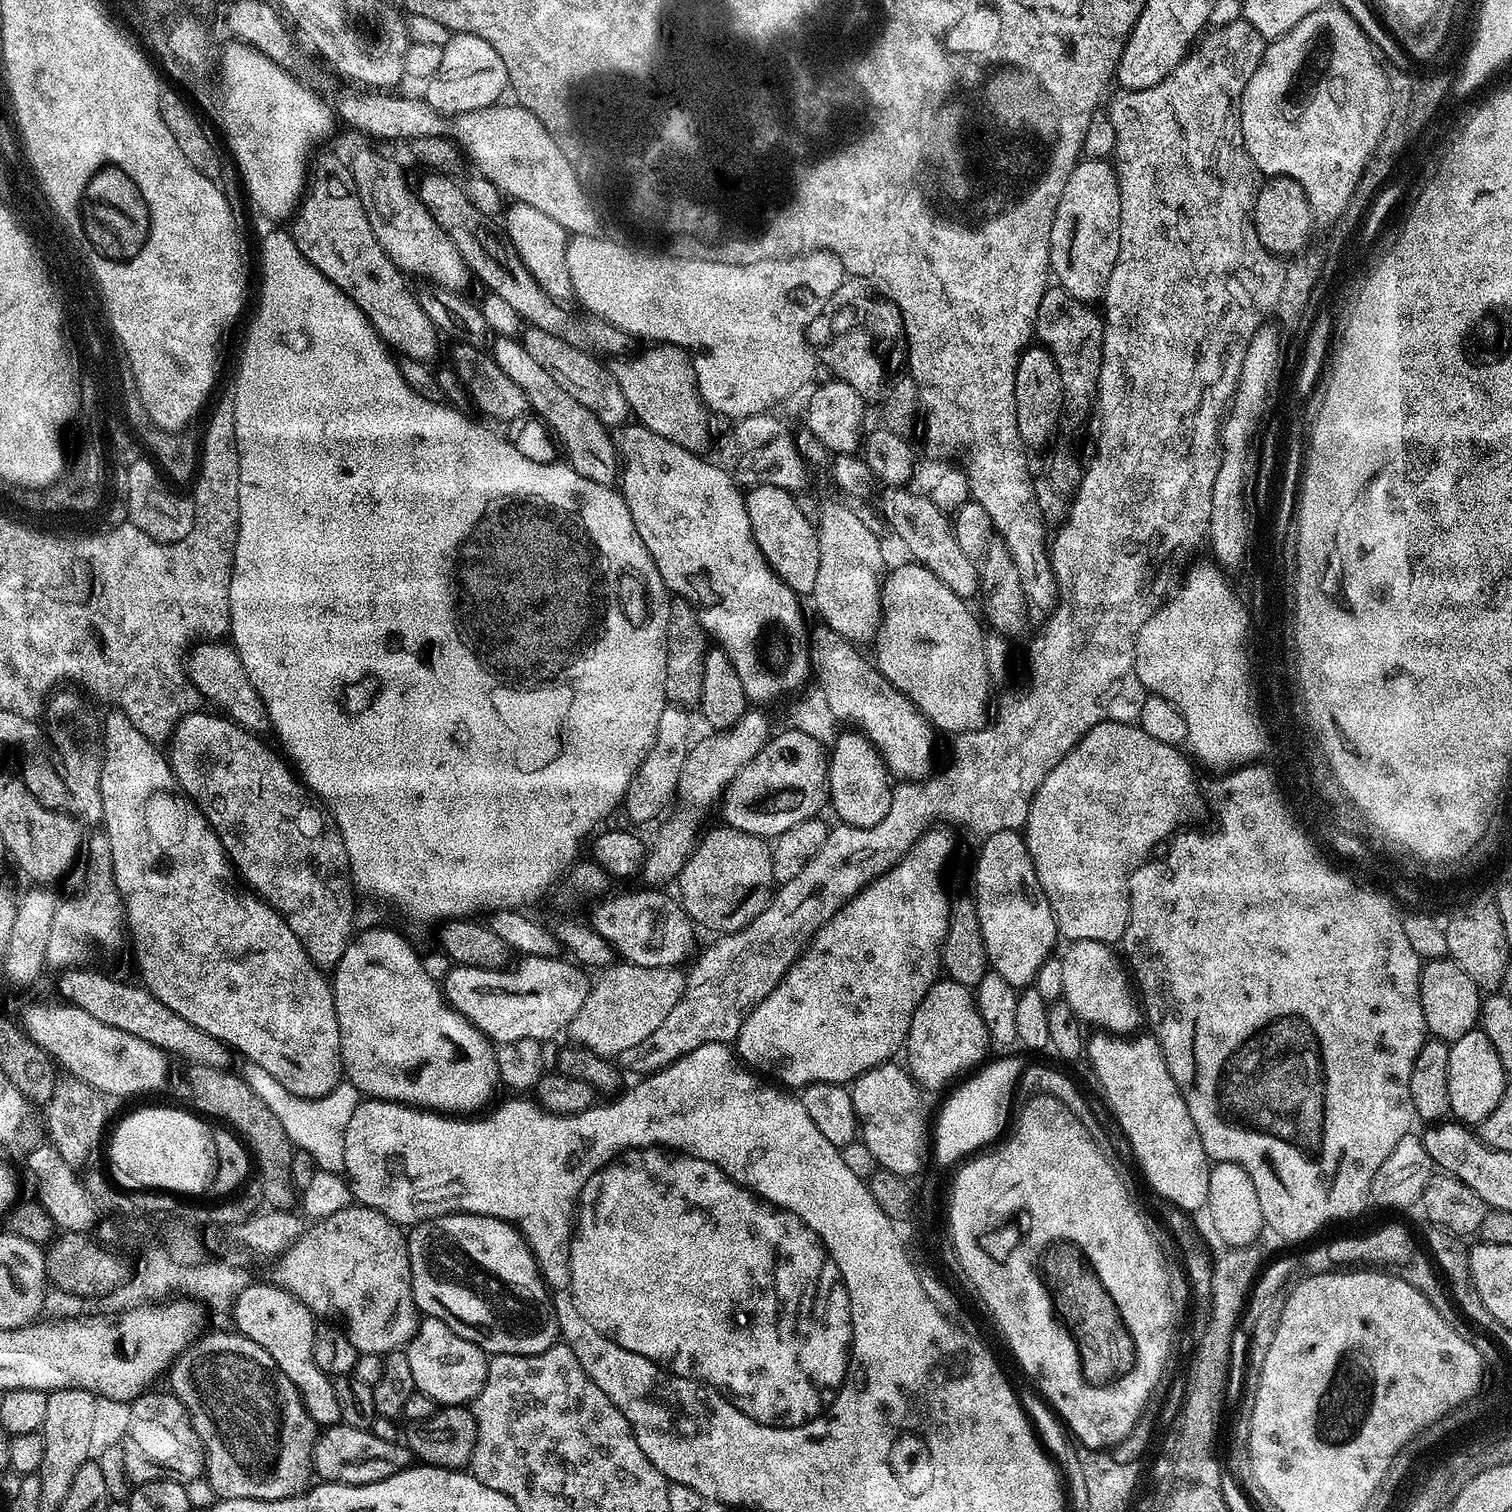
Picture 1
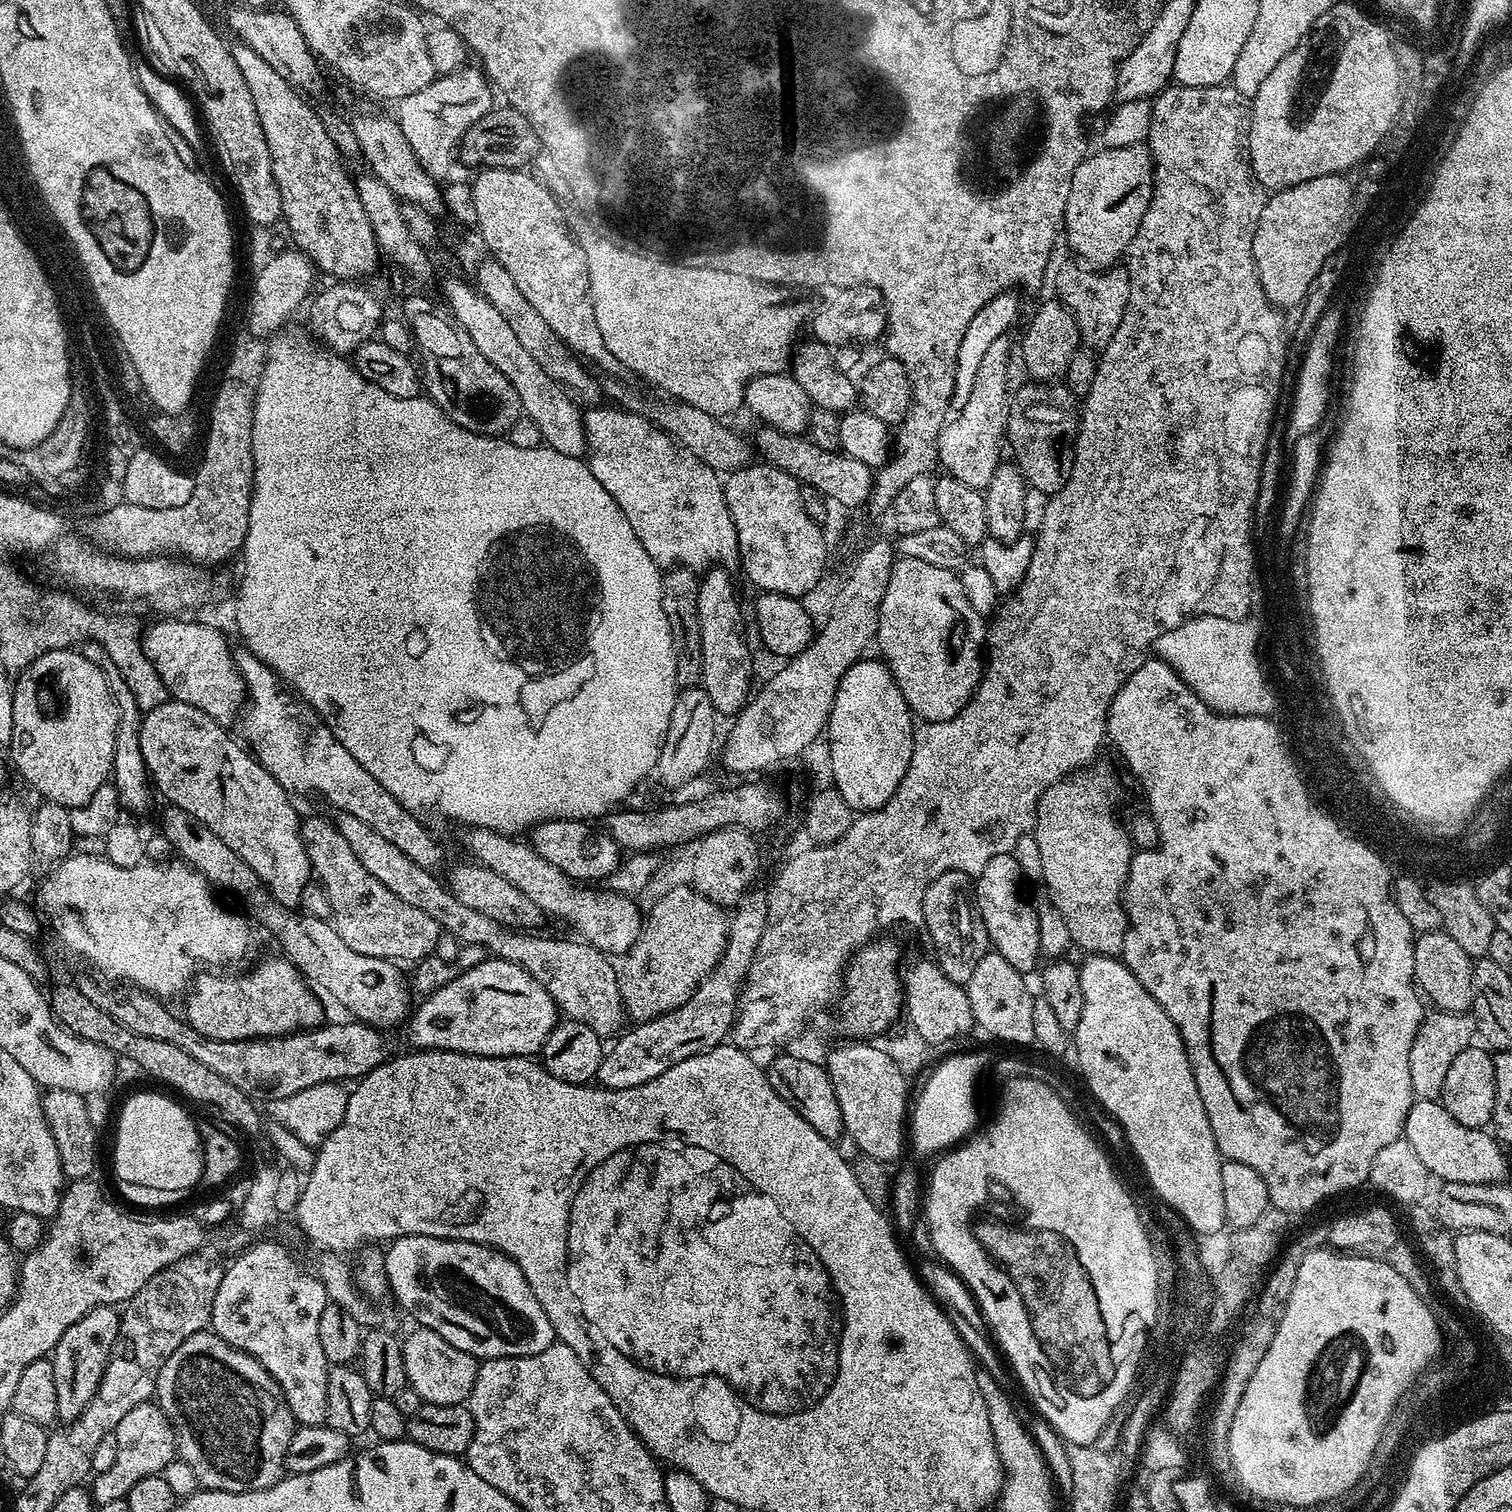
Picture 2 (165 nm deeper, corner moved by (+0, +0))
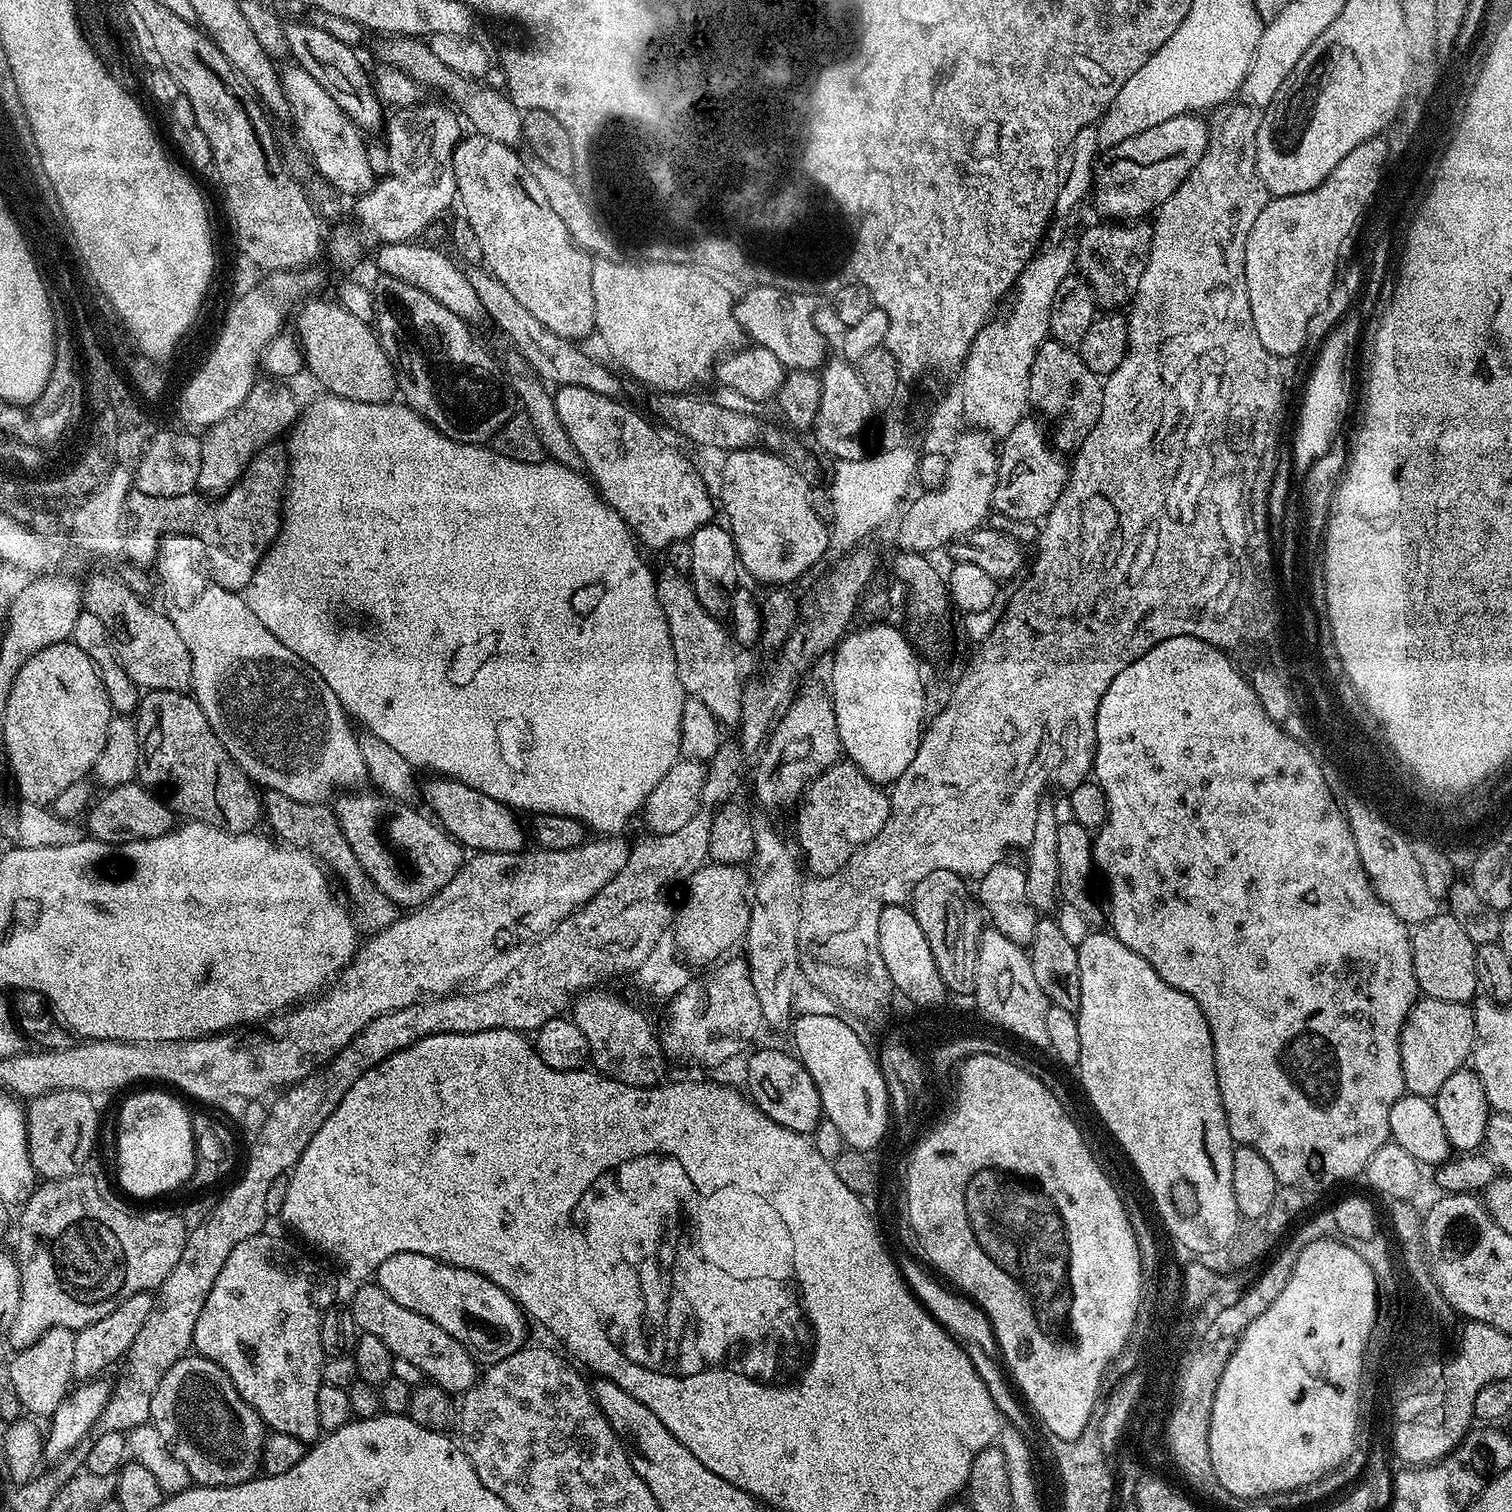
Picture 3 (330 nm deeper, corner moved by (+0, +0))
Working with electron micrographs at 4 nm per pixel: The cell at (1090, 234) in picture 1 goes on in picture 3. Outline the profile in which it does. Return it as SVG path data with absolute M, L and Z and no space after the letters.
M1189 114L1166 118L1166 122L1150 126L1150 130L1142 130L1142 134L1134 134L1134 138L1126 138L1126 142L1107 149L1108 157L1099 161L1094 172L1094 197L1104 215L1101 217L1136 222L1147 217L1147 212L1155 213L1198 166L1207 145L1207 123L1199 115Z

